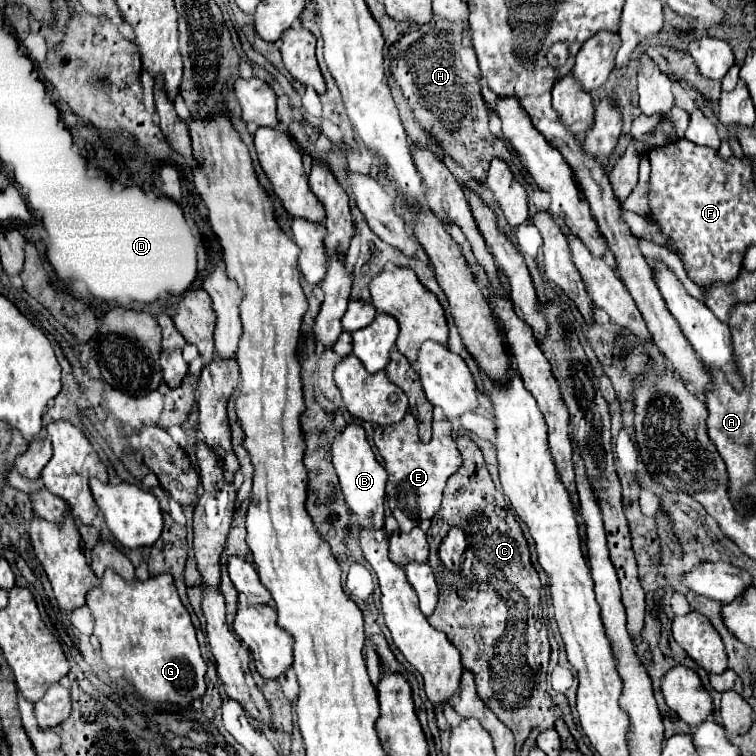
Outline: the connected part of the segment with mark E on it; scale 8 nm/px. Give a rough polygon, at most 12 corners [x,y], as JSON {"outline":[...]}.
{"outline":[[449,421],[375,427],[389,509],[409,533],[461,467]]}

